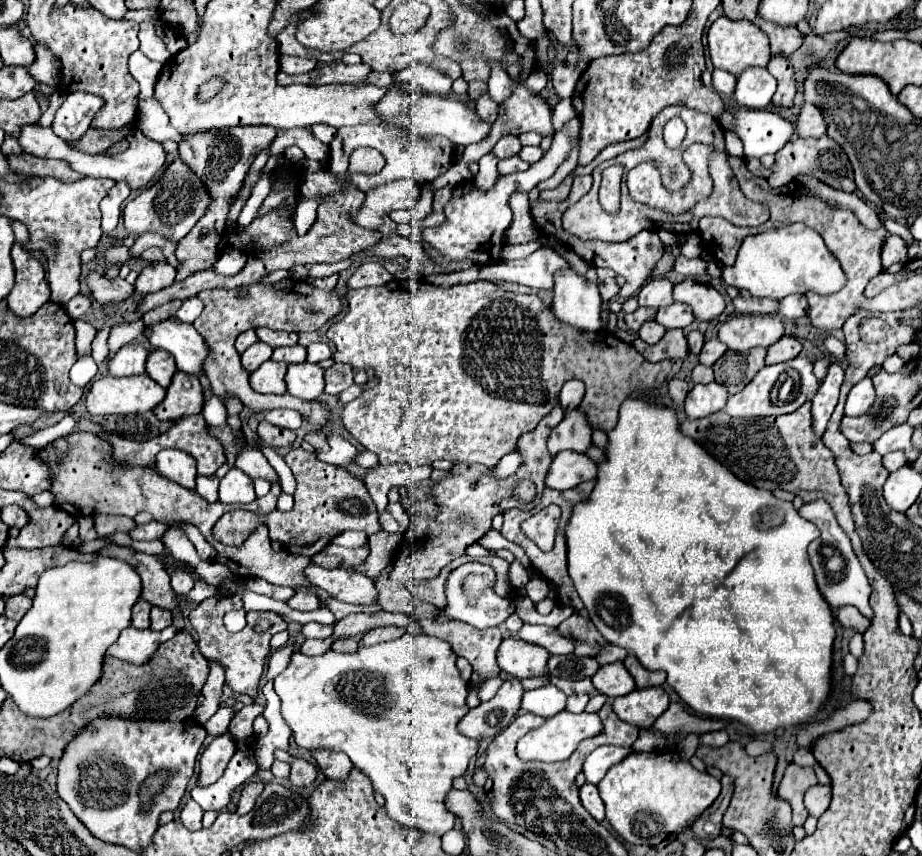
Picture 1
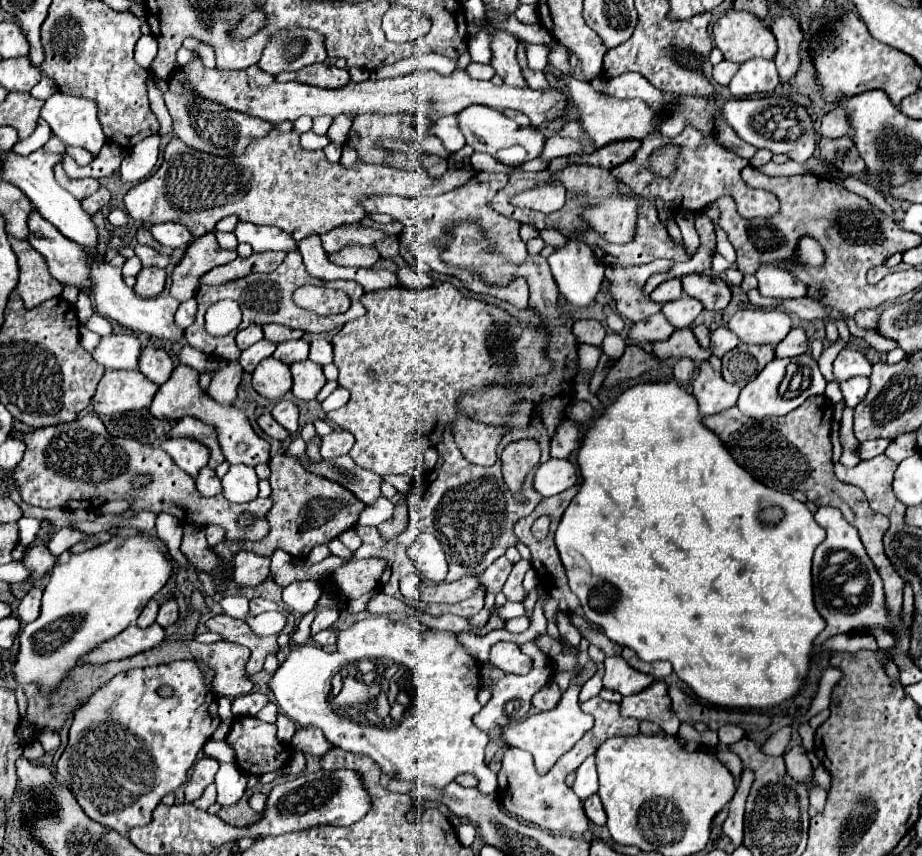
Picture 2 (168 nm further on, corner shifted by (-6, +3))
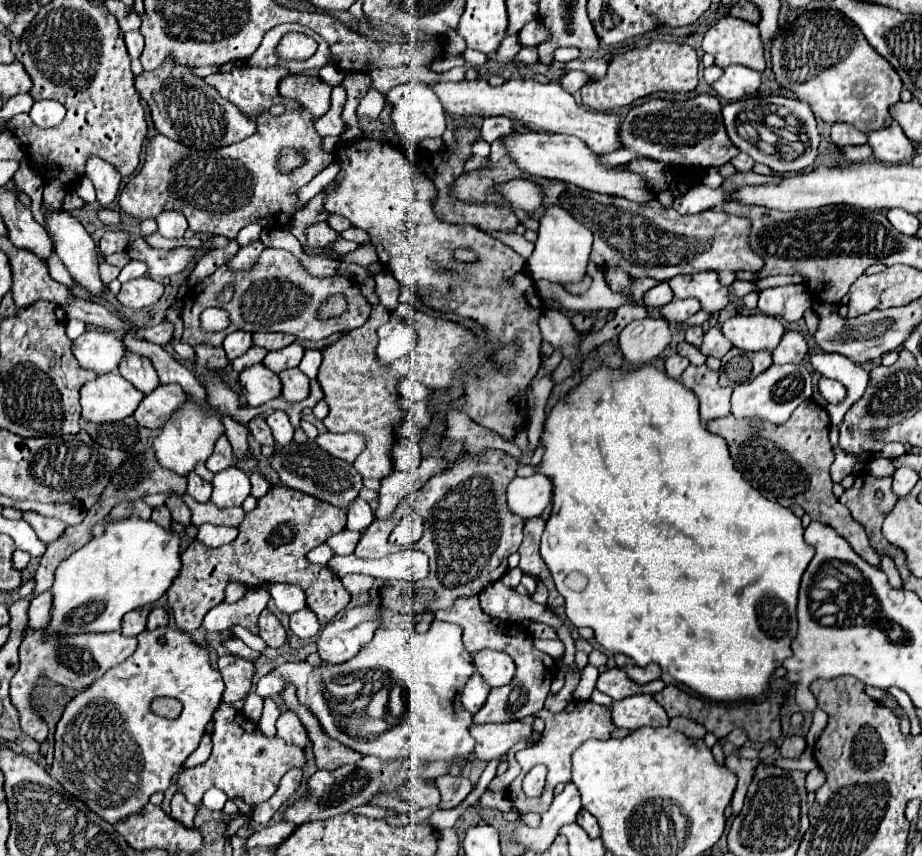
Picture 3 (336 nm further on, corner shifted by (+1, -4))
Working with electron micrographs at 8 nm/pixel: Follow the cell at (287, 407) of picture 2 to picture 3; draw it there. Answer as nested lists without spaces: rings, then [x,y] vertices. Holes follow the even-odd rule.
[[[275,410],[275,412],[267,414],[265,420],[267,420],[277,444],[289,444],[293,440],[293,426],[291,426],[291,422],[289,422],[285,412]]]

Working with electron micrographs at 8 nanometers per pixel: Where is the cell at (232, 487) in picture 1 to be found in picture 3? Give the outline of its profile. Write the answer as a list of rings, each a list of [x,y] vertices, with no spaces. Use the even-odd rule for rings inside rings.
[[[227,468],[223,472],[217,472],[213,478],[213,494],[211,494],[211,502],[219,508],[233,508],[233,506],[241,506],[243,500],[249,496],[251,492],[251,482],[249,482],[249,474],[243,472],[241,468]]]

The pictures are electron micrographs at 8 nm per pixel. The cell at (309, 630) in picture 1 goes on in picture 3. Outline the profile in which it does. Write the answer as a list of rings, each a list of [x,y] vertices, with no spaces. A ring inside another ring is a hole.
[[[303,608],[301,612],[293,612],[289,616],[289,628],[297,638],[315,638],[321,630],[321,624],[309,608]]]

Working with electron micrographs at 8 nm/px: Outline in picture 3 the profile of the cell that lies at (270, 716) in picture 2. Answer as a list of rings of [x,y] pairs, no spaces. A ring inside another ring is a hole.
[[[255,690],[249,692],[249,696],[245,696],[245,704],[243,704],[243,712],[245,716],[249,716],[253,722],[259,722],[261,718],[261,710],[263,710],[263,698],[255,694]]]

